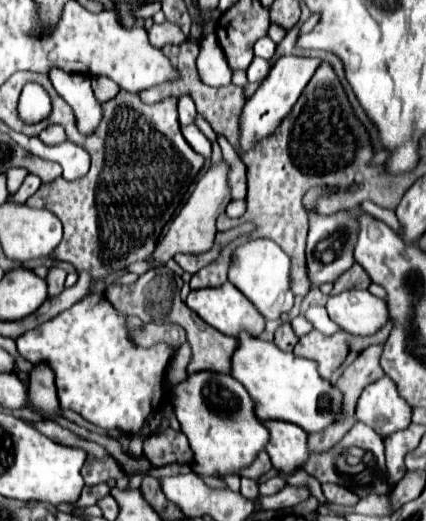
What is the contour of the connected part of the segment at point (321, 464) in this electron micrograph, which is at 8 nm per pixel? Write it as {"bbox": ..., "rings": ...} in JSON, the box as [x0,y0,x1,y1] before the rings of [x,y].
{"bbox":[303,422,391,498],"rings":[[[355,422],[349,434],[345,434],[345,438],[327,454],[309,454],[309,460],[303,468],[319,482],[333,482],[345,486],[359,498],[365,498],[369,494],[387,494],[391,490],[391,486],[387,484],[383,438],[363,422]]]}

